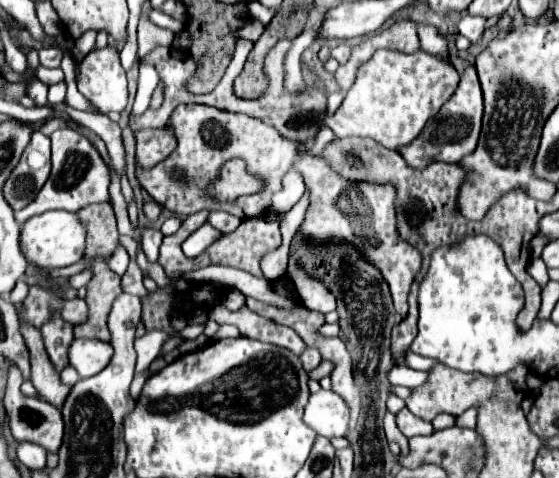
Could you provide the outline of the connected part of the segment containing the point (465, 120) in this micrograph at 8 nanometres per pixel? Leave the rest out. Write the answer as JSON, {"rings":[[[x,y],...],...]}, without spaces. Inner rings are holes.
{"rings":[[[470,64],[466,66],[464,74],[460,76],[460,84],[454,92],[454,96],[442,106],[438,116],[426,122],[420,136],[410,142],[408,146],[400,148],[400,154],[404,160],[414,168],[424,168],[430,160],[446,160],[446,162],[460,162],[464,156],[472,154],[478,144],[480,126],[482,126],[482,90],[476,76],[476,68]]]}

